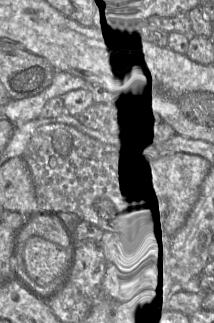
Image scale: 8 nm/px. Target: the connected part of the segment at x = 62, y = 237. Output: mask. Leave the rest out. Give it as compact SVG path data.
M39 216L32 220L20 235L20 242L24 243L32 236L40 236L64 248L73 245L71 231L65 223L52 216Z

